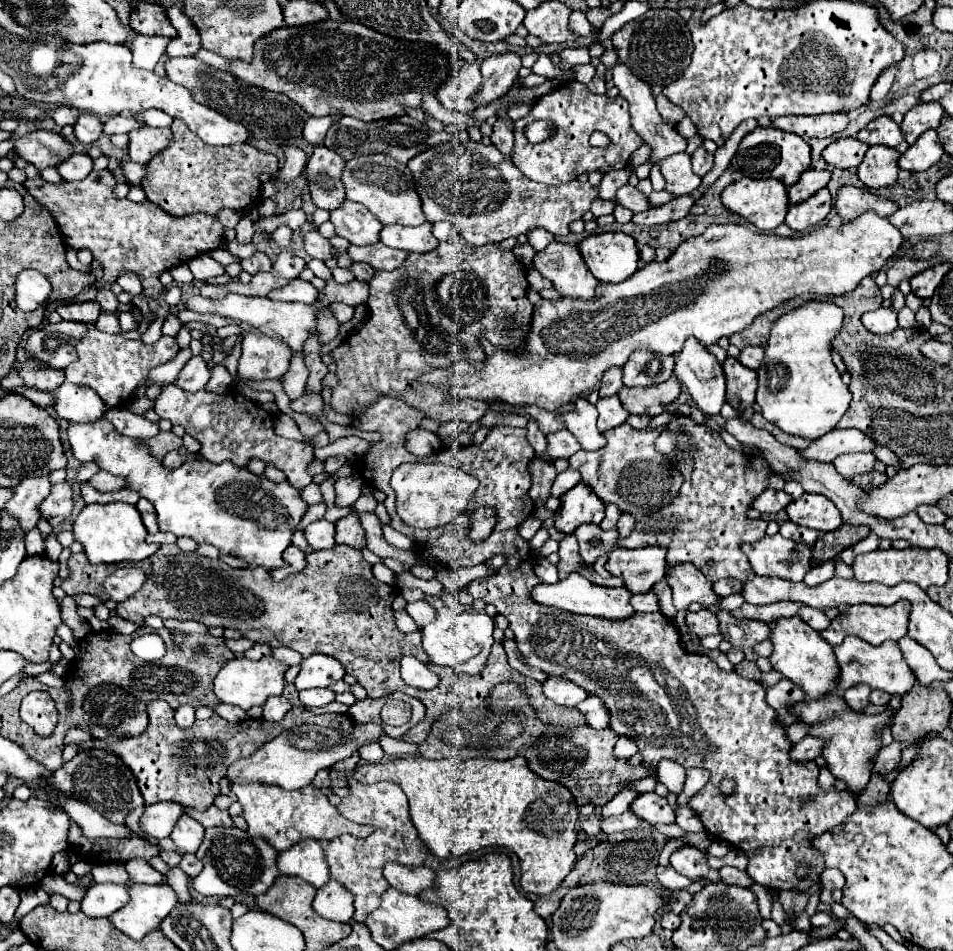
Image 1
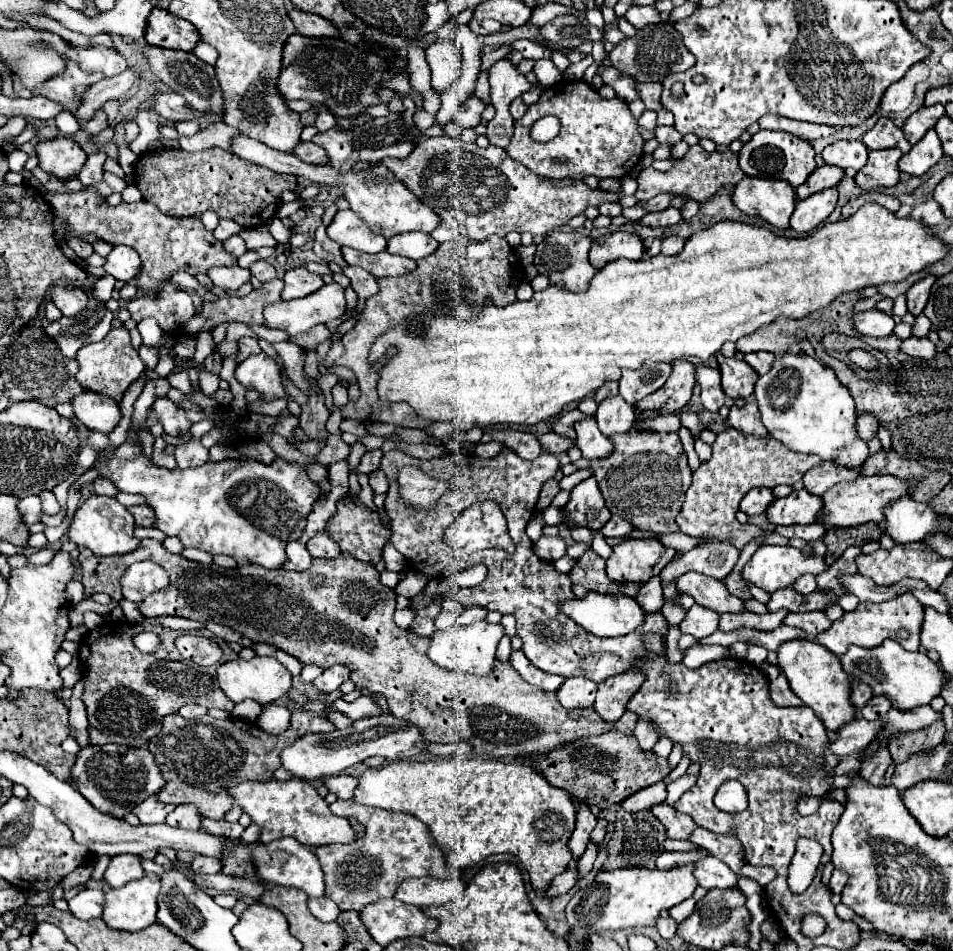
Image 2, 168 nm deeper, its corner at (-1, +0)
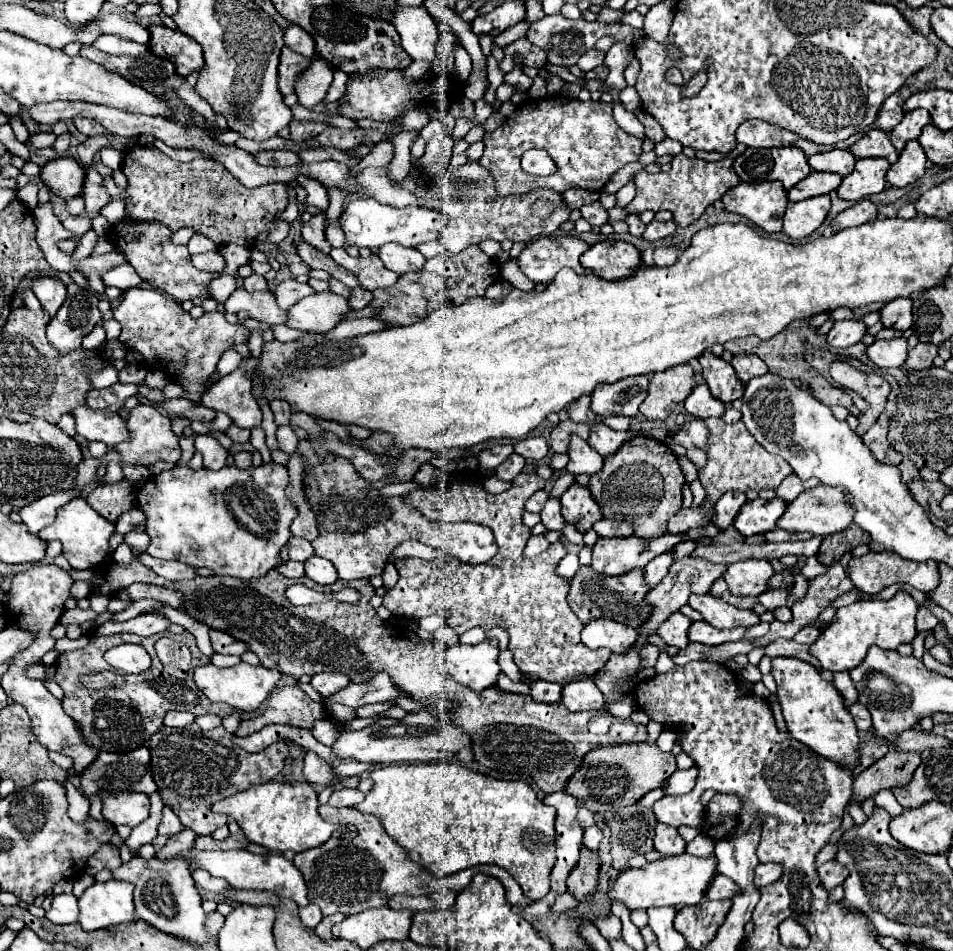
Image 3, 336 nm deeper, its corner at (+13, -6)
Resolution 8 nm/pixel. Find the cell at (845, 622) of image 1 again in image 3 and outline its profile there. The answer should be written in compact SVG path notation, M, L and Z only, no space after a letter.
M898 591L888 601L856 601L848 607L840 607L834 615L836 619L828 623L826 629L822 629L820 637L810 645L810 653L820 661L824 671L832 671L832 673L848 671L862 663L870 645L878 645L880 649L896 649L900 643L912 643L912 639L916 637L916 625L914 625L916 613L918 613L918 603L906 591Z

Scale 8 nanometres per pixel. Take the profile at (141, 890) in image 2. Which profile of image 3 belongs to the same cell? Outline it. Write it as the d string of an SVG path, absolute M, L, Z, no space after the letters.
M110 879L106 883L94 883L88 887L78 899L80 919L84 931L96 931L110 925L130 923L136 919L134 901L132 901L134 885L128 881Z

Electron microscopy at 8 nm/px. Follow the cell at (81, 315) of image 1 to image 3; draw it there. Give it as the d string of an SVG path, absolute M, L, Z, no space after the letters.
M40 277L32 283L32 291L50 317L56 315L66 299L66 287L56 277Z

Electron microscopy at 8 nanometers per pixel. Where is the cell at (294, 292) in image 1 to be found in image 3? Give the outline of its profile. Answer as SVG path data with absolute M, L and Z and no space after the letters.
M288 279L288 281L282 281L276 289L274 289L274 295L276 295L276 303L280 309L288 309L292 307L294 303L298 303L300 299L312 295L314 289L308 285L308 283L298 283L296 279Z

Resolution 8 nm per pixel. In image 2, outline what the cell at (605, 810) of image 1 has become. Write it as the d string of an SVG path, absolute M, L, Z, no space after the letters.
M660 781L658 785L650 785L650 787L634 793L626 801L622 801L622 807L626 811L640 811L640 809L650 809L654 805L660 805L664 801L666 801L666 785Z

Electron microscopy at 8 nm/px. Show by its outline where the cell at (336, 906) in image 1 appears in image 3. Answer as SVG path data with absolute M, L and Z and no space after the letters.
M310 903L310 905L306 905L306 907L300 907L300 919L302 919L302 923L304 923L306 927L314 929L314 927L320 923L322 913L320 913L320 909L318 909L314 903Z

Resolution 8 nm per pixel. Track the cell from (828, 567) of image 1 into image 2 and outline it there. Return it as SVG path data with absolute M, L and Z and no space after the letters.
M806 573L806 575L798 577L798 581L794 581L794 589L796 589L796 593L812 593L812 591L816 591L814 575Z

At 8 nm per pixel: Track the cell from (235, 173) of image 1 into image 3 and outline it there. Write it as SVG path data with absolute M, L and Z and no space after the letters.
M134 145L124 153L122 171L128 177L126 211L134 221L158 221L172 231L194 227L214 243L244 243L254 247L258 233L270 229L268 241L278 243L288 235L290 225L274 221L288 207L288 185L272 183L256 189L242 187L226 169L204 169L196 163L180 163L154 147Z

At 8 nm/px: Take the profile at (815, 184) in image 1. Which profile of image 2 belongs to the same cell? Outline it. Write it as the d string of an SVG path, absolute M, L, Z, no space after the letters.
M824 165L824 167L818 167L804 185L800 185L796 189L796 195L798 199L806 199L818 191L824 191L824 189L830 189L830 187L836 187L840 183L840 179L844 177L844 169L838 169L834 165Z

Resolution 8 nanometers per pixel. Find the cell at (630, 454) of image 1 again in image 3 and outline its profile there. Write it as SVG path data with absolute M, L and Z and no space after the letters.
M636 437L628 443L624 443L616 453L608 455L604 459L602 471L590 477L588 489L598 503L604 519L616 519L616 521L626 521L634 527L634 535L640 539L656 539L666 533L666 523L668 519L680 511L682 507L682 485L684 485L684 475L678 467L676 455L672 449L658 441L658 439L648 439L648 437Z

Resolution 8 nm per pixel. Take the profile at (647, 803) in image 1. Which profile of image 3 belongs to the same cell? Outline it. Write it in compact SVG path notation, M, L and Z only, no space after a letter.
M658 823L656 835L654 835L654 847L664 855L680 855L680 853L684 853L686 843L674 827Z

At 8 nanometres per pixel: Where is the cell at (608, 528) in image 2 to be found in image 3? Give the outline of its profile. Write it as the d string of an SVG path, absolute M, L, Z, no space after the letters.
M600 519L598 523L594 523L594 531L600 537L612 539L612 537L630 537L632 535L632 525L624 523L624 521L606 521Z

